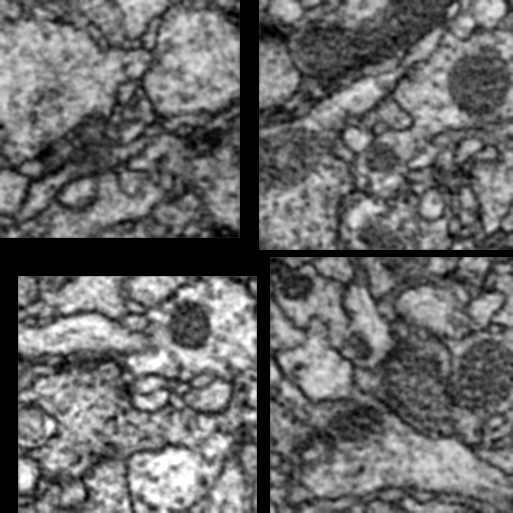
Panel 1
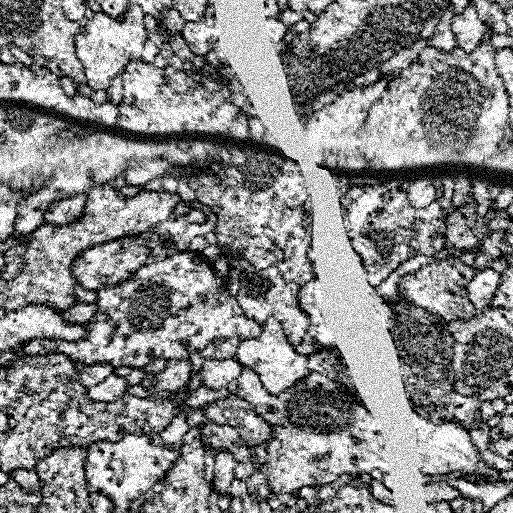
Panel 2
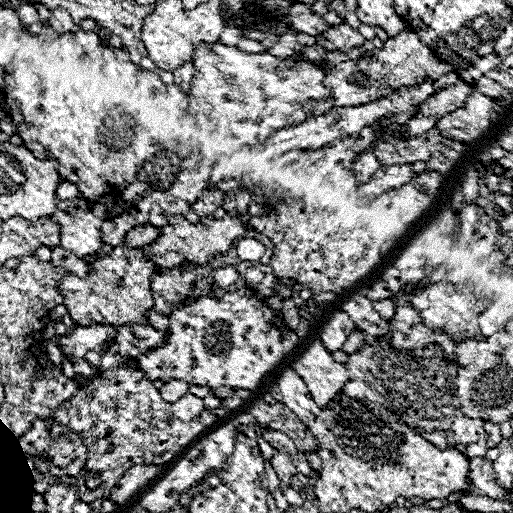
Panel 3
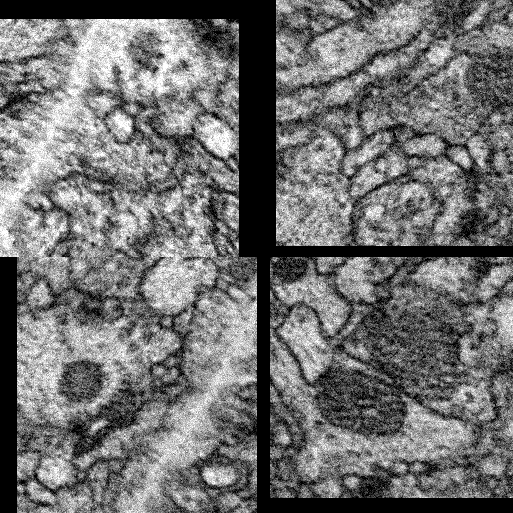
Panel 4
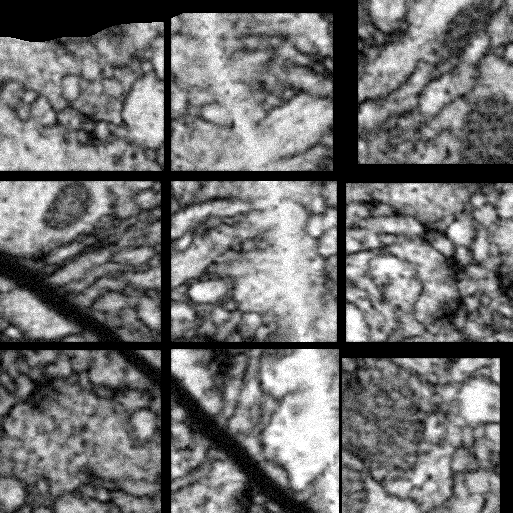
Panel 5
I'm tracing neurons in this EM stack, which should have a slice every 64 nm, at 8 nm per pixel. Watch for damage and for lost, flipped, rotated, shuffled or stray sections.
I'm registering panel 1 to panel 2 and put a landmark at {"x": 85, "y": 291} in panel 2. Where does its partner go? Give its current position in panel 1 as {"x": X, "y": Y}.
{"x": 131, "y": 303}

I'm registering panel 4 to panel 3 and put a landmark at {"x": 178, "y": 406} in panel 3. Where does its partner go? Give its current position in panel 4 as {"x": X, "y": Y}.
{"x": 109, "y": 124}

